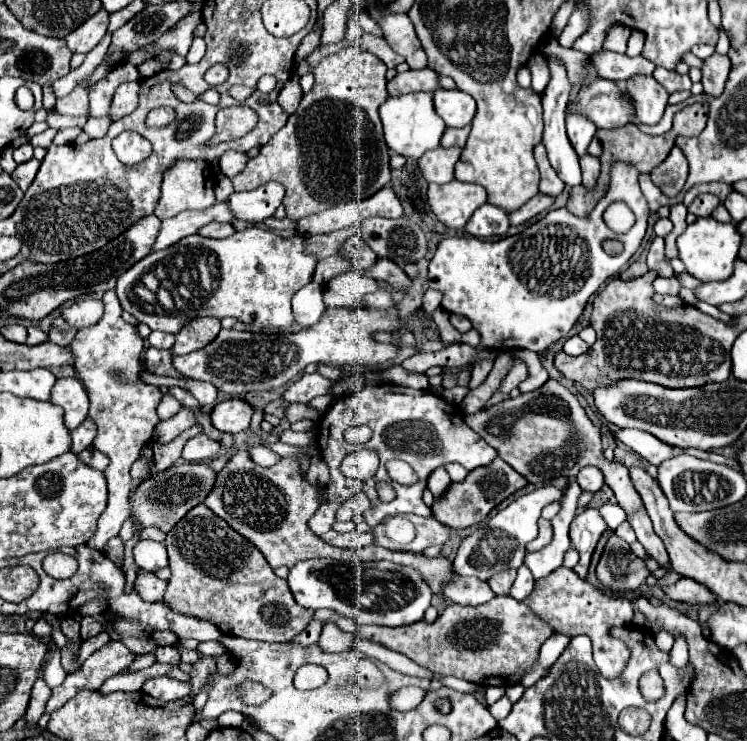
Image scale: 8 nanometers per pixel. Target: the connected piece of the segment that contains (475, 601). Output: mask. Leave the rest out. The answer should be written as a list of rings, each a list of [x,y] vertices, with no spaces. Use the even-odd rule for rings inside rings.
[[[454,576],[450,582],[444,584],[442,594],[456,602],[456,604],[468,604],[468,606],[480,606],[486,604],[488,600],[494,598],[494,592],[490,590],[488,582],[476,580],[476,578],[462,578],[462,576]]]

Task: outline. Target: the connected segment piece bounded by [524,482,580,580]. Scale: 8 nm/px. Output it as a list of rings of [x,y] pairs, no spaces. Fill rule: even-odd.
[[[570,482],[568,488],[564,490],[564,496],[560,500],[560,512],[556,514],[556,518],[552,520],[552,526],[554,526],[554,536],[552,536],[552,542],[538,550],[538,552],[528,552],[526,558],[524,558],[524,564],[530,568],[532,576],[538,580],[538,578],[544,578],[548,576],[550,572],[554,572],[556,568],[562,566],[562,560],[564,560],[564,554],[572,548],[570,544],[570,536],[568,536],[568,530],[570,530],[570,524],[576,516],[576,500],[580,496],[580,486],[578,482]]]

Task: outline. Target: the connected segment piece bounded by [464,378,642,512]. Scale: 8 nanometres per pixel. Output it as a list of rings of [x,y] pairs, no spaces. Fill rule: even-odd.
[[[550,378],[542,388],[528,394],[520,394],[518,398],[522,400],[504,400],[478,414],[464,416],[464,420],[476,434],[486,440],[486,444],[490,444],[498,452],[504,462],[508,462],[532,484],[540,484],[558,476],[570,478],[576,476],[578,470],[584,466],[596,466],[604,472],[606,484],[614,490],[618,504],[626,512],[634,512],[642,506],[638,492],[630,484],[628,468],[602,458],[600,430],[590,422],[584,408],[566,386]]]

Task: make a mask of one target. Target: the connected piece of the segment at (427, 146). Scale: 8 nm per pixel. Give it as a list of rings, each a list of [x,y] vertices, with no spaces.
[[[412,92],[402,96],[390,96],[380,106],[380,118],[384,124],[384,138],[390,150],[406,156],[406,158],[420,158],[424,152],[434,150],[440,146],[440,138],[446,130],[444,120],[436,114],[432,104],[432,94],[428,92]]]

